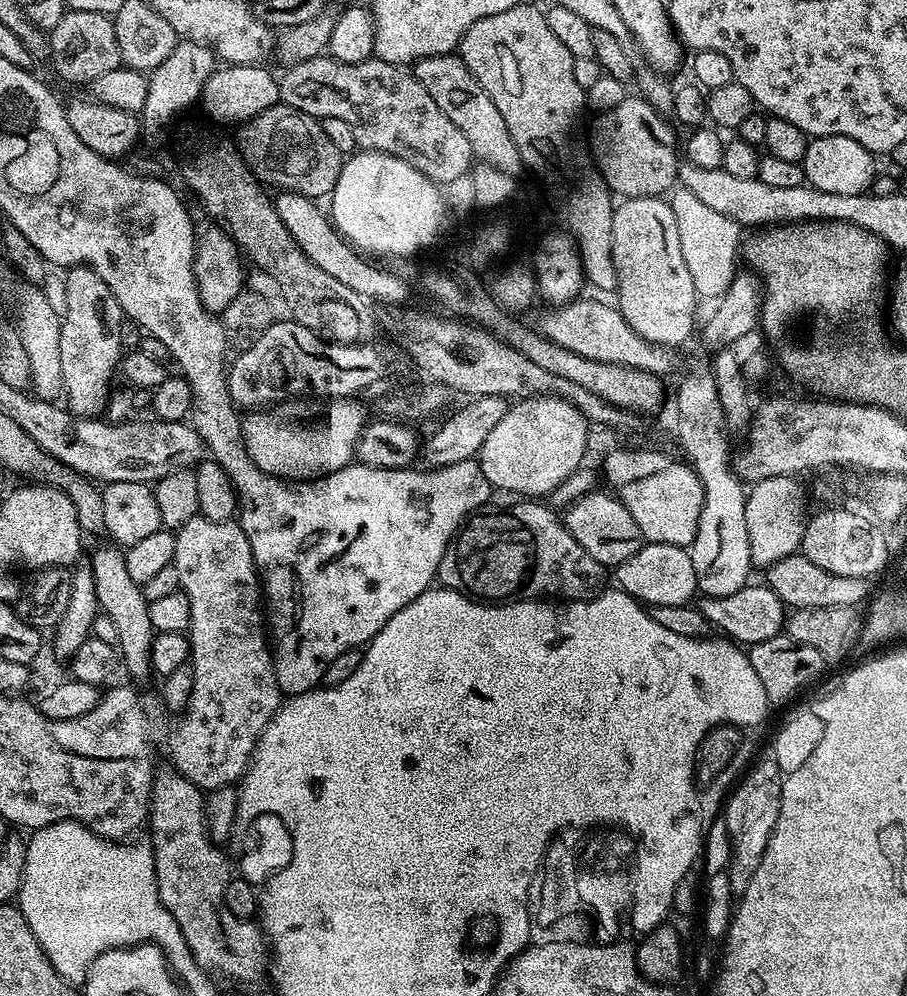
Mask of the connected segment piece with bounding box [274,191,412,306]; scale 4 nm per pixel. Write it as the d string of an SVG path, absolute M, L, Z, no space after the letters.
M281 191L274 198L278 216L290 231L291 237L298 242L299 248L320 270L333 275L367 300L382 300L390 306L400 306L400 297L411 294L412 288L392 272L376 268L366 261L333 227L331 219L320 212L315 201L297 192Z

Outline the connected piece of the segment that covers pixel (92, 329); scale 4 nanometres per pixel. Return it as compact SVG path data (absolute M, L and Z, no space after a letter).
M73 266L64 275L64 308L60 316L60 341L58 342L61 355L60 384L68 395L67 407L77 417L99 417L108 405L110 387L108 383L112 375L117 375L118 365L122 359L121 333L116 330L116 319L121 319L122 313L114 294L110 294L110 286L94 274L87 266Z

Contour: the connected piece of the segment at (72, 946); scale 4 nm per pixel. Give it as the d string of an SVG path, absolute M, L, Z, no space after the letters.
M63 820L52 823L48 827L35 829L28 840L26 868L23 871L23 884L16 902L21 914L26 918L30 930L34 931L34 936L38 939L46 956L64 956L64 960L84 960L80 964L80 970L88 976L91 966L99 961L103 955L116 948L135 947L136 943L136 900L132 900L132 912L128 912L128 876L124 876L124 856L116 860L116 852L128 852L128 842L110 841L94 834L88 827L82 826L76 820Z

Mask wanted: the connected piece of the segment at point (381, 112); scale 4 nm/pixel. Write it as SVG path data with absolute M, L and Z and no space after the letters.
M321 54L285 67L279 77L280 103L320 120L342 118L354 133L357 149L394 154L410 162L426 178L447 186L469 175L474 164L470 142L442 114L426 86L407 67L369 58L347 64Z

